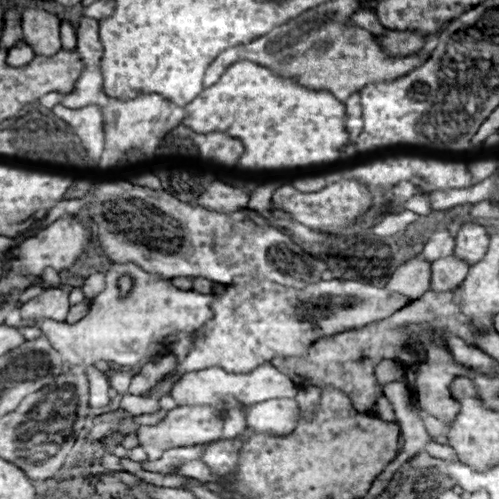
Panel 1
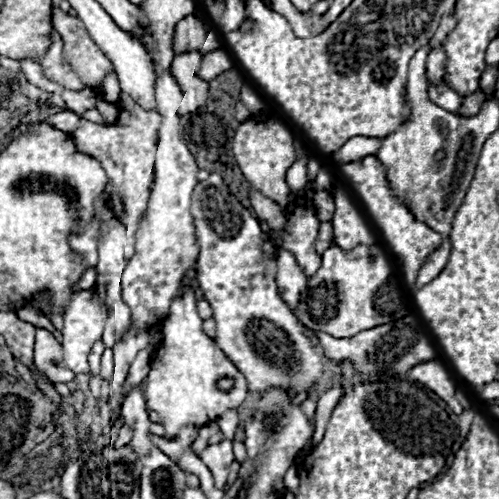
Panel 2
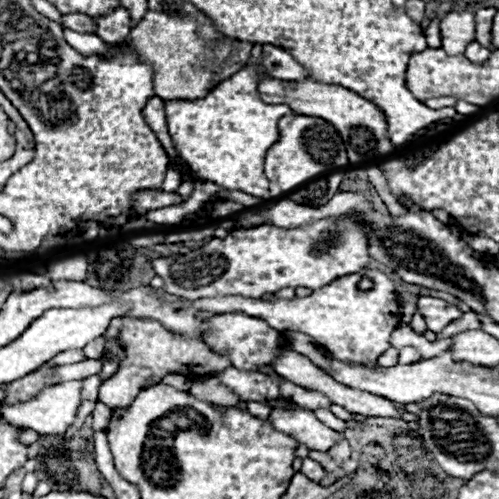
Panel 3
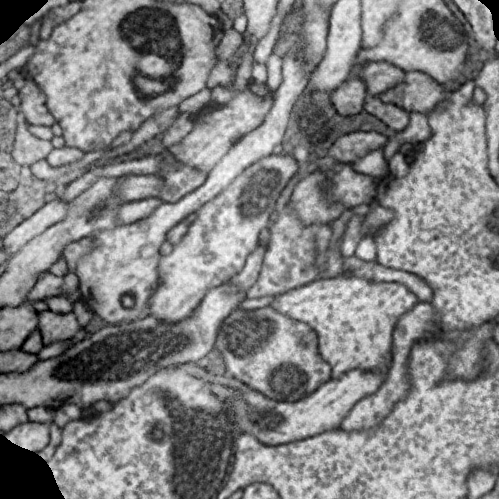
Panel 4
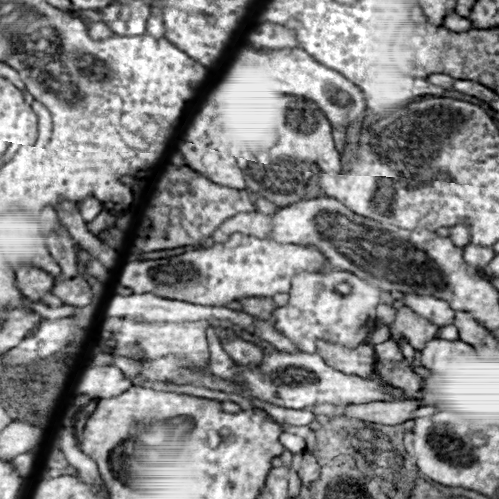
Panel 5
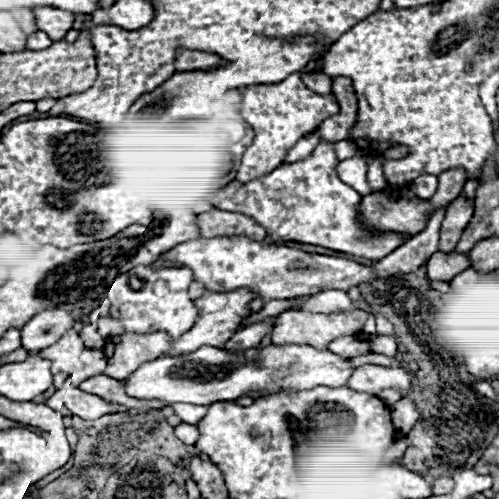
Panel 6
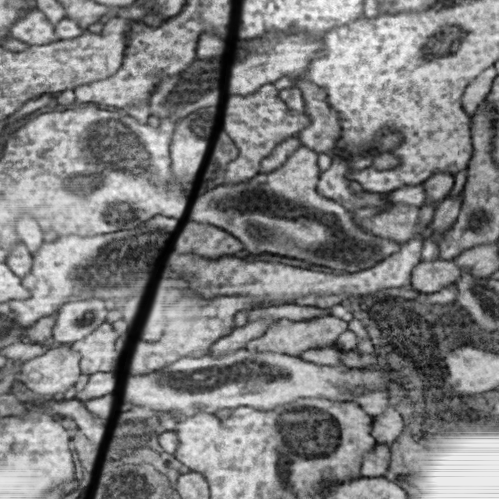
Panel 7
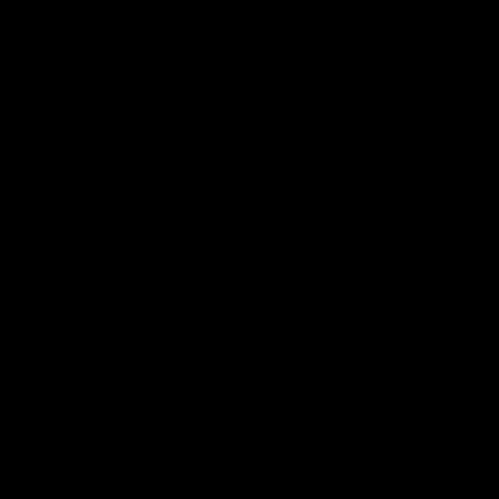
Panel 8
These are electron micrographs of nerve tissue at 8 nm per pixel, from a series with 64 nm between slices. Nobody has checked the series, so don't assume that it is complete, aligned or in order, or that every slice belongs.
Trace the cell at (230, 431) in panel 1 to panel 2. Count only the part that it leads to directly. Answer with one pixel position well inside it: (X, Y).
(86, 279)

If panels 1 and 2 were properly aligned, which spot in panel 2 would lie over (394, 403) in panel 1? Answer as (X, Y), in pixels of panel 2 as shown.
(77, 117)

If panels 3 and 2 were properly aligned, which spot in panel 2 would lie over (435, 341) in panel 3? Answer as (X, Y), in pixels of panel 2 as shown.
(187, 461)

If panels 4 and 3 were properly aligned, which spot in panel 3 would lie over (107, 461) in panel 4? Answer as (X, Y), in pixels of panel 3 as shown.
(493, 182)

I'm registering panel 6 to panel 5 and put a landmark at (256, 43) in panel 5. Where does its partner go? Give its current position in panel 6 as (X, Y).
(219, 69)

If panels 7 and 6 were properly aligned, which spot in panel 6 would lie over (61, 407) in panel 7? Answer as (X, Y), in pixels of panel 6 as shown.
(38, 416)

